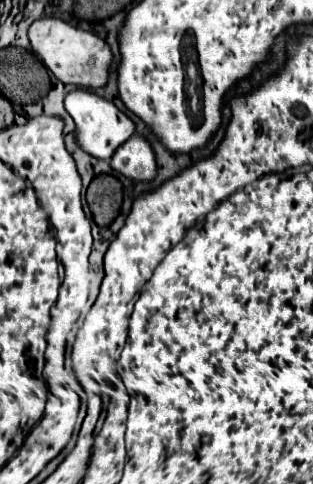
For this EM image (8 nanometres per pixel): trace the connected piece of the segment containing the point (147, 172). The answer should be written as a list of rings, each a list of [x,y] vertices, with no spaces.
[[[132,135],[126,143],[122,143],[112,155],[110,165],[114,171],[136,181],[152,181],[156,177],[152,143],[142,135]]]

